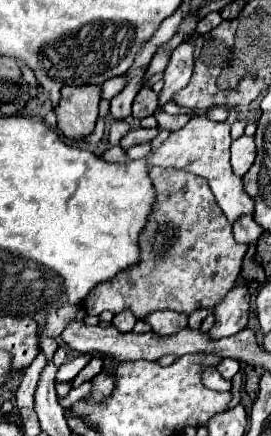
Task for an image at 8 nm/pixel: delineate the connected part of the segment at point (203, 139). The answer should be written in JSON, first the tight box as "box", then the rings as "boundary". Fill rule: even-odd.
{"box":[148,115,254,223],"boundary":[[[194,115],[182,129],[174,131],[162,143],[162,147],[148,159],[148,163],[160,165],[160,167],[184,169],[188,173],[208,179],[210,189],[212,189],[220,209],[224,211],[228,221],[234,223],[242,215],[252,215],[254,201],[246,195],[246,191],[242,187],[242,179],[238,175],[234,175],[234,171],[230,167],[230,143],[232,143],[230,125],[226,121],[216,123],[216,121],[210,121],[206,115]]]}

